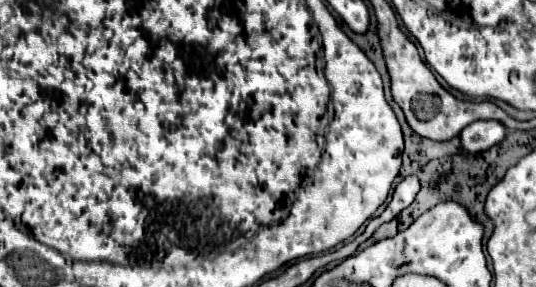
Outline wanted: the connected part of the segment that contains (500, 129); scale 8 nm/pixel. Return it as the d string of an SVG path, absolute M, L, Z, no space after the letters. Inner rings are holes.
M477 120L461 132L461 144L467 152L483 152L499 144L507 136L507 128L499 120Z

